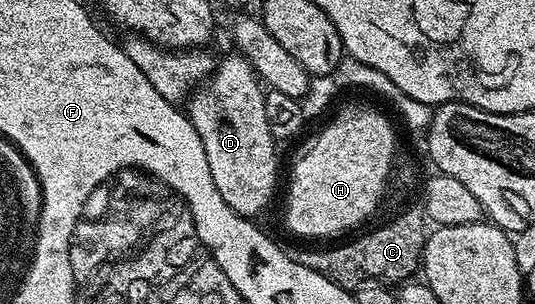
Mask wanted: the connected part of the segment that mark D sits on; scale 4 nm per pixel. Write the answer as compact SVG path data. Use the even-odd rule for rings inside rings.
M232 54L222 63L220 60L208 82L188 96L187 114L205 146L207 165L211 165L219 197L235 213L257 217L277 187L278 144L267 125L267 112L263 109L265 91L256 69L244 55Z

